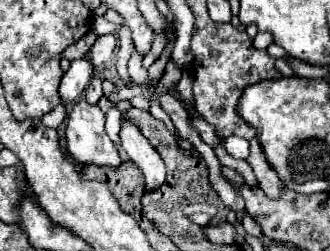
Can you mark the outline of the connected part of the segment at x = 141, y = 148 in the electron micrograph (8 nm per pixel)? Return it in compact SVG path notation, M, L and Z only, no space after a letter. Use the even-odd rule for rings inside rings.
M122 117L120 143L122 143L122 149L128 153L128 157L144 173L146 189L152 191L152 189L160 187L164 183L164 177L166 177L164 161L162 161L160 153L156 153L156 149L148 143L148 139L138 131L138 127L126 117Z

